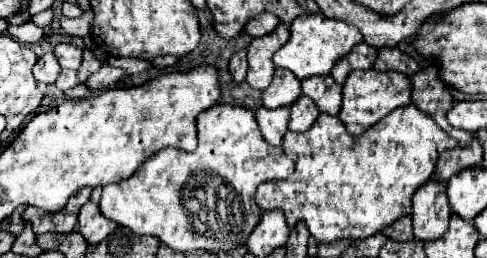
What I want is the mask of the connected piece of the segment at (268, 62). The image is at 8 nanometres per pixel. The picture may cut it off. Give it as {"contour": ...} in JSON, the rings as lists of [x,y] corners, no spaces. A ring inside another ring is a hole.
{"contour":[[[280,25],[280,29],[276,29],[276,33],[268,33],[264,37],[254,37],[250,47],[248,47],[248,85],[252,89],[264,91],[274,75],[274,63],[272,63],[272,55],[288,41],[290,31]]]}

